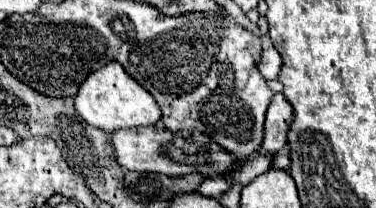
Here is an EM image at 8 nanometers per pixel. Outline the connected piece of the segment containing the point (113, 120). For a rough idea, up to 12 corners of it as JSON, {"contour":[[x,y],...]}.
{"contour":[[121,63],[91,73],[77,113],[107,133],[161,119]]}

